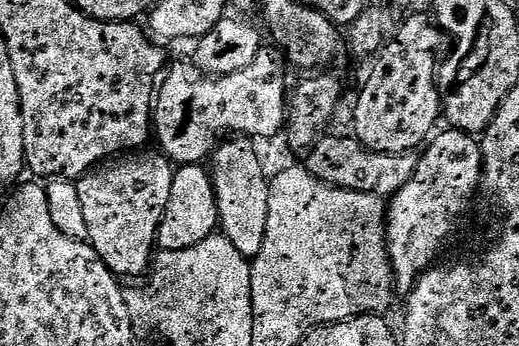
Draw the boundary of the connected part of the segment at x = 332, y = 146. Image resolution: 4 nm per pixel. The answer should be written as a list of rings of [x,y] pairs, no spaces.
[[[354,137],[320,139],[306,155],[305,167],[310,174],[329,187],[347,189],[351,192],[372,192],[376,196],[389,198],[411,181],[418,161],[412,155],[388,156],[375,154]]]

